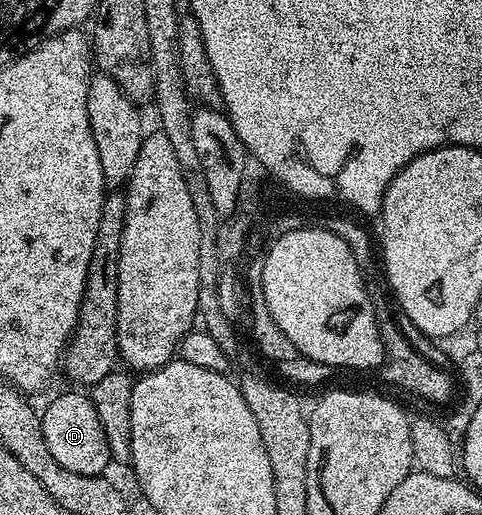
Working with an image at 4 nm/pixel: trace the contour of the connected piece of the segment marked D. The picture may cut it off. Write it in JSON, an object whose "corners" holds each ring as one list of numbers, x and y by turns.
{"corners":[[88,393,61,394,41,414,43,440,47,440,47,449,67,472,75,472,79,476,101,476,106,473,111,455,107,448,107,436,103,432,103,424,99,424,99,416,95,413,95,404]]}

